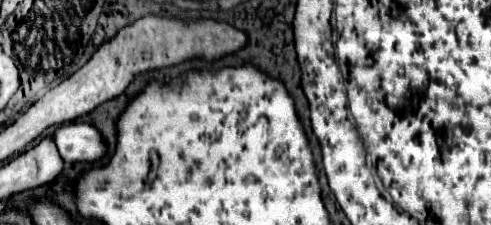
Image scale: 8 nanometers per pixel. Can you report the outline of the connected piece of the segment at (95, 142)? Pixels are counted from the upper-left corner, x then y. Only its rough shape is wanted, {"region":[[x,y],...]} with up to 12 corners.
{"region":[[90,124],[56,128],[52,140],[64,162],[96,162],[106,154]]}

